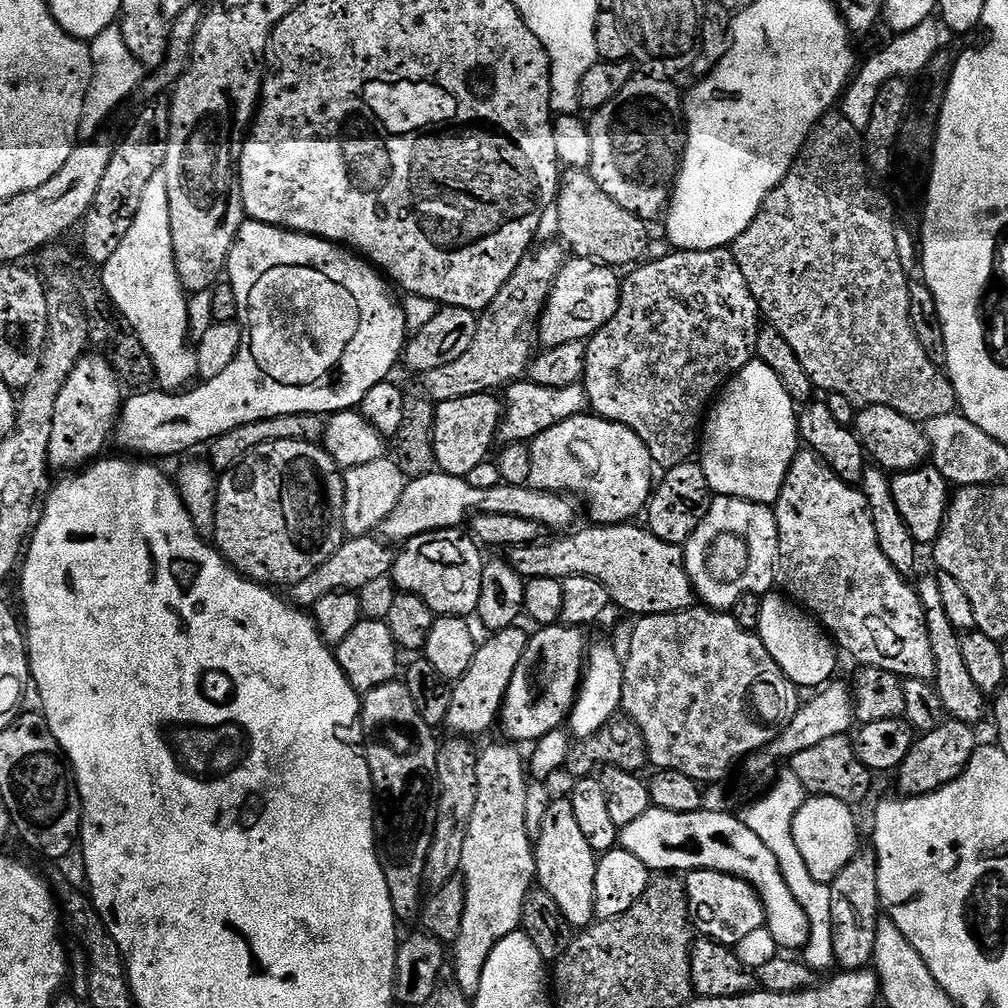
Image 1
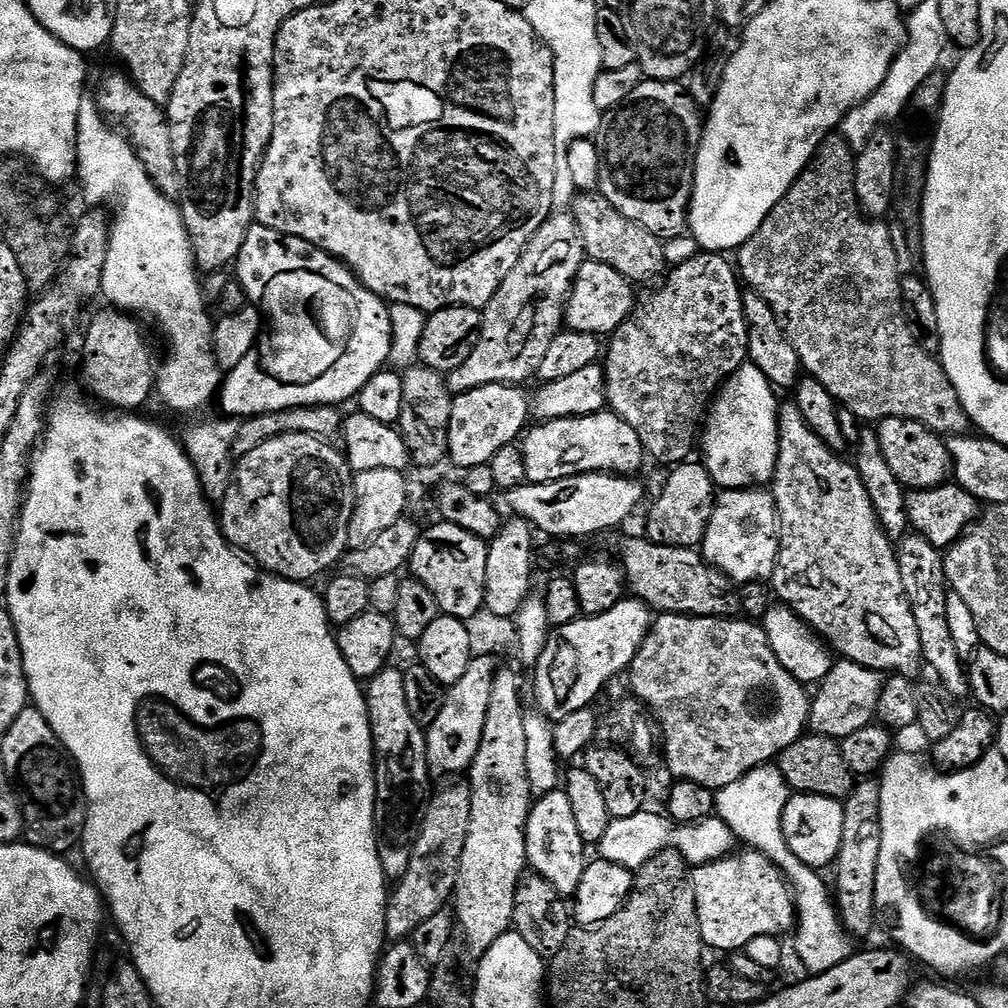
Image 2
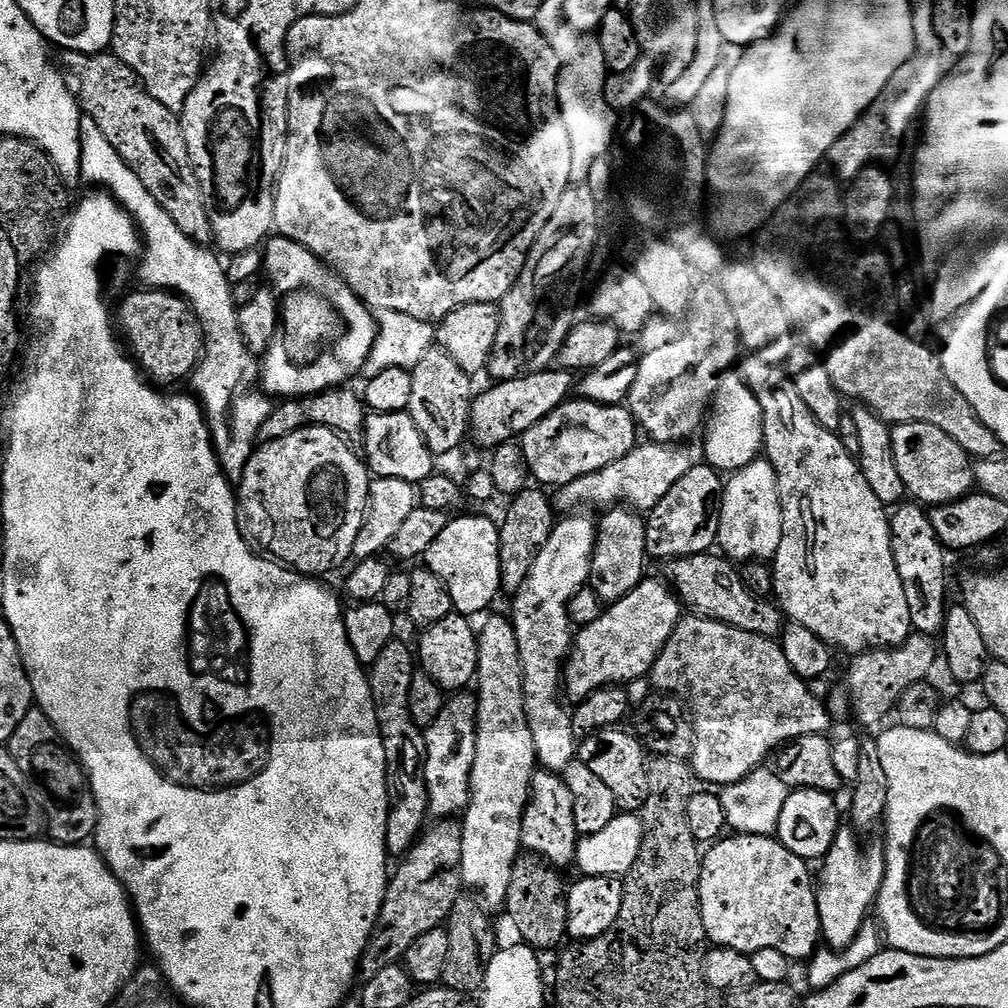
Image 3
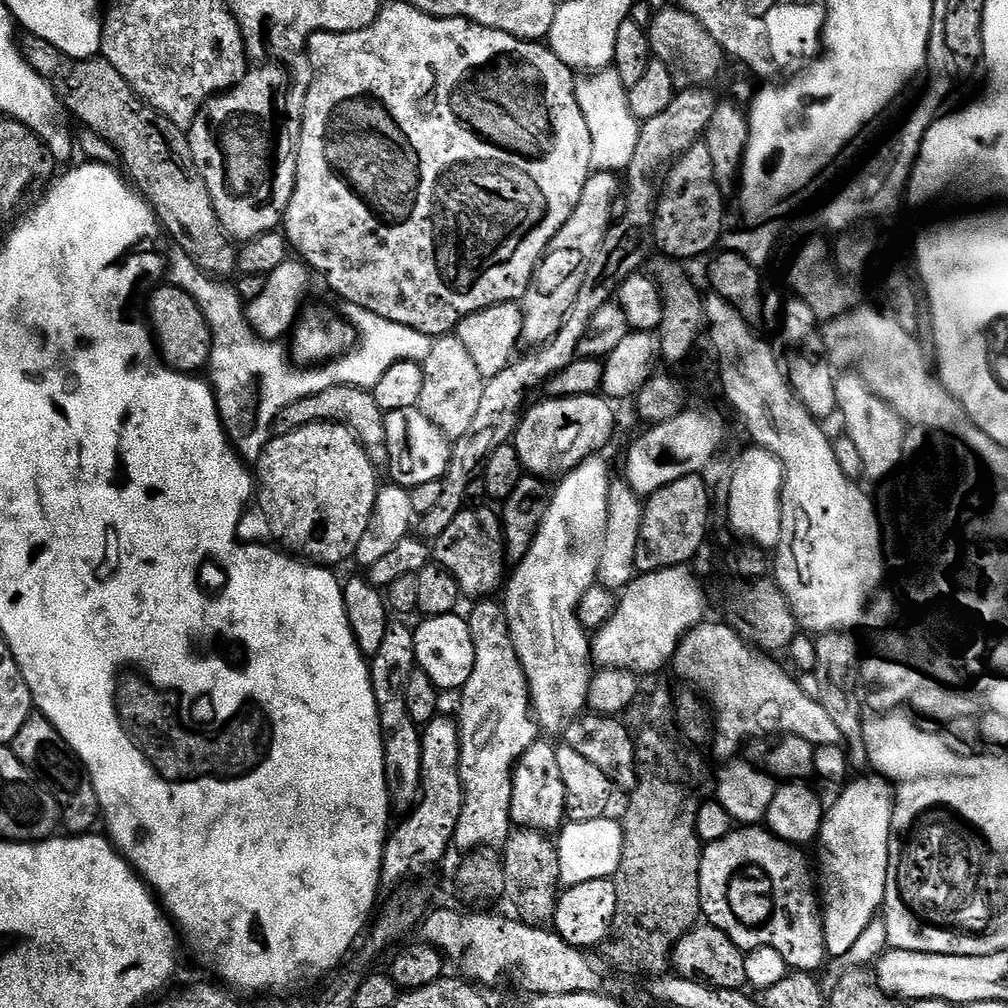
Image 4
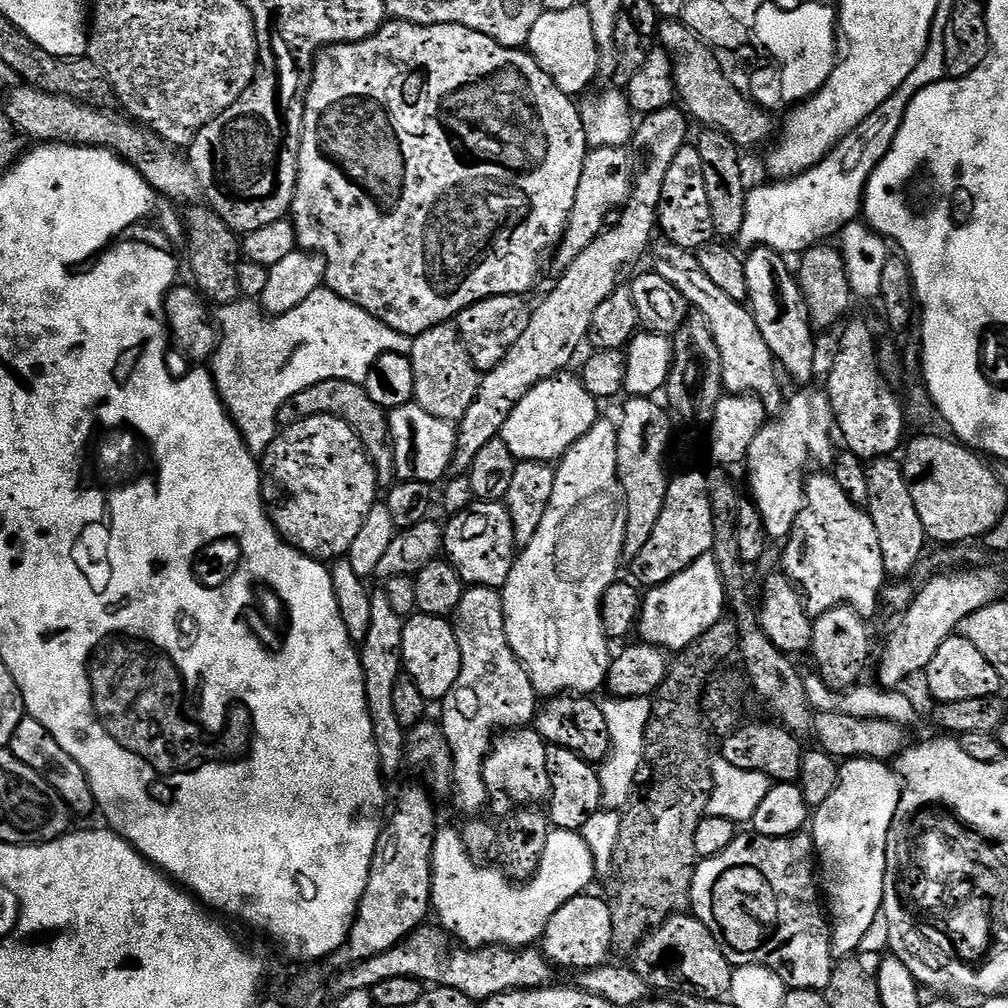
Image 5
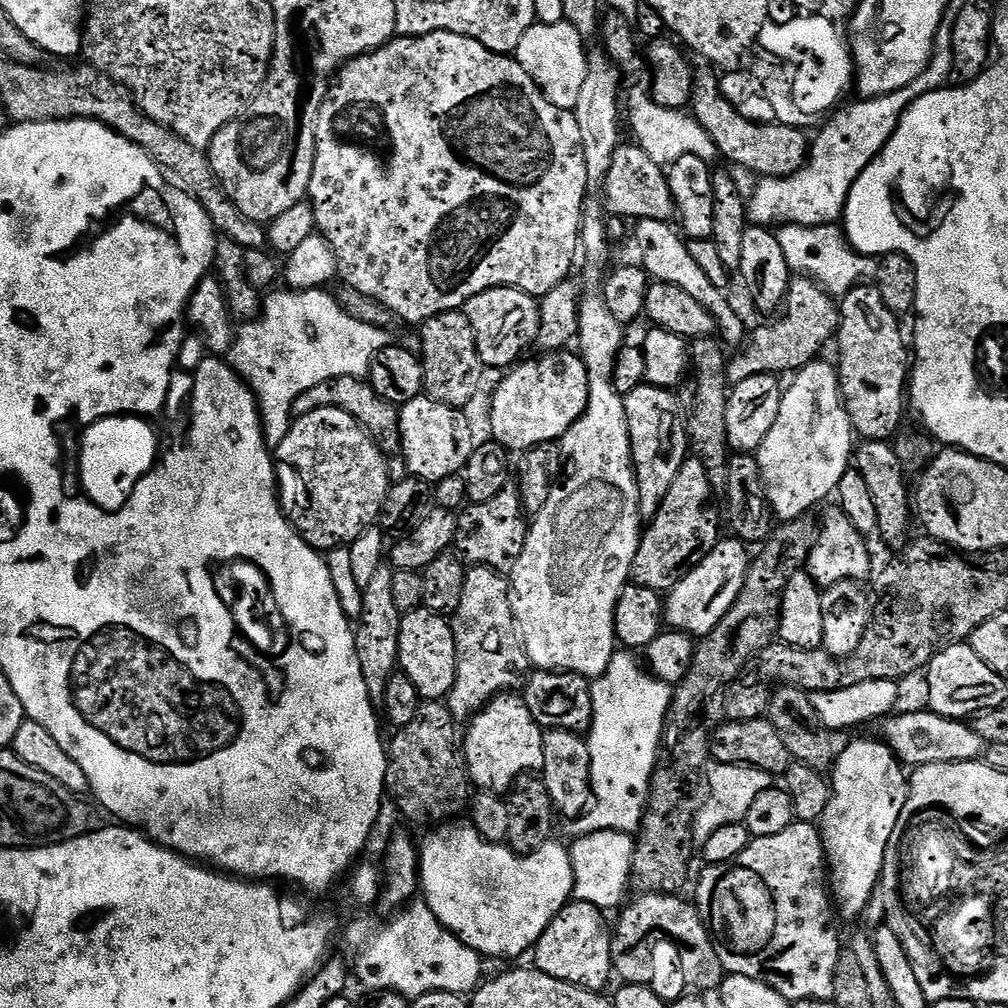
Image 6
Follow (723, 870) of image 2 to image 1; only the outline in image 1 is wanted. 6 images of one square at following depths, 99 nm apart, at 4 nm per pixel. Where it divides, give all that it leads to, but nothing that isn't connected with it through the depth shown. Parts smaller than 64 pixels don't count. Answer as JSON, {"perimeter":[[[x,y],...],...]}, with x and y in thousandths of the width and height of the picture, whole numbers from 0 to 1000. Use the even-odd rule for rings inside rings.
{"perimeter":[[[692,861],[681,869],[683,902],[687,908],[687,920],[695,930],[710,933],[713,937],[729,938],[747,923],[759,920],[758,897],[746,878],[723,865],[709,865]]]}

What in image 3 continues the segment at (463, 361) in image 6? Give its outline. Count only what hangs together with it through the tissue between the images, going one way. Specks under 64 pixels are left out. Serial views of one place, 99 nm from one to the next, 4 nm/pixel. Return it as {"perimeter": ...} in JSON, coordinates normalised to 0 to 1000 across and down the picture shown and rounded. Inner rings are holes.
{"perimeter":[[[431,343],[423,351],[419,351],[419,359],[408,366],[409,382],[407,383],[407,399],[404,403],[404,411],[415,425],[415,431],[423,438],[423,442],[429,447],[430,453],[437,454],[443,448],[448,448],[460,433],[466,429],[466,414],[468,411],[469,374],[458,367],[452,359],[437,344]]]}

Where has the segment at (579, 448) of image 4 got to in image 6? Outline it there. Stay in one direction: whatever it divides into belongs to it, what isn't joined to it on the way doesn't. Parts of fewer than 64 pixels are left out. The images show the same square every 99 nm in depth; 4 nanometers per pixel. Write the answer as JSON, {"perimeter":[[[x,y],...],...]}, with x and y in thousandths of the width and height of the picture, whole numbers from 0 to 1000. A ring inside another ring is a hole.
{"perimeter":[[[567,347],[545,349],[536,355],[513,360],[488,393],[487,436],[508,450],[556,438],[583,406],[583,368],[578,356]]]}

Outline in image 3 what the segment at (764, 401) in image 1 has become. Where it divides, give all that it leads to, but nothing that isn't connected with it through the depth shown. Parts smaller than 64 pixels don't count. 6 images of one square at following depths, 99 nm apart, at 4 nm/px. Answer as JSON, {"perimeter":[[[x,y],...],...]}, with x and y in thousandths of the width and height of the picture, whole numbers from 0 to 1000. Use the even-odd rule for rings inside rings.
{"perimeter":[[[733,368],[720,370],[712,379],[712,387],[706,395],[704,408],[700,414],[700,428],[697,433],[697,455],[715,470],[731,468],[744,462],[744,458],[755,455],[758,443],[756,403],[752,403],[752,395],[746,390]]]}

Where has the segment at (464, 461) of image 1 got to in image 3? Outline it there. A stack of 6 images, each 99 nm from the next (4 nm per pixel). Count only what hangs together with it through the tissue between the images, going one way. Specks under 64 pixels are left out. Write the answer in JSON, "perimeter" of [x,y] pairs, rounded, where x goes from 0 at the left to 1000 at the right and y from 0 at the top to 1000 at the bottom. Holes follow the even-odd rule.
{"perimeter":[[[548,368],[527,369],[525,373],[518,373],[515,377],[498,377],[489,380],[489,385],[482,386],[477,393],[475,390],[468,398],[467,436],[472,436],[481,446],[493,444],[496,440],[505,439],[509,434],[519,434],[521,429],[538,419],[538,415],[542,415],[551,405],[561,400],[569,389],[568,370]]]}

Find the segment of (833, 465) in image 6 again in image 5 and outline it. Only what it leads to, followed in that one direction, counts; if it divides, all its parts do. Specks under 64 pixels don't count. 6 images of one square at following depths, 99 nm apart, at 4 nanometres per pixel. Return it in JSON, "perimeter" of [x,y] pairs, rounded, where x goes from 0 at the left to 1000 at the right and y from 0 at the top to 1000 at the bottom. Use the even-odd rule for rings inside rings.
{"perimeter":[[[794,387],[787,397],[785,394],[777,408],[767,416],[771,417],[767,421],[766,418],[759,420],[752,435],[744,438],[740,457],[742,484],[746,487],[744,495],[756,510],[758,524],[766,538],[781,537],[792,510],[798,505],[802,444],[815,443],[821,437],[821,428],[827,425],[825,400],[821,398],[820,388],[802,388],[806,387]]]}

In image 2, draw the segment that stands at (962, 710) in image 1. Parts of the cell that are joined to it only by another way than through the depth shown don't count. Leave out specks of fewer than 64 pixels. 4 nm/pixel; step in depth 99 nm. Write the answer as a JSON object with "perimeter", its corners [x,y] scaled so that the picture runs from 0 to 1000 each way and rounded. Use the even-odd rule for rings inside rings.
{"perimeter":[[[902,530],[888,541],[891,565],[895,569],[895,581],[911,617],[911,637],[915,637],[913,650],[918,660],[929,666],[928,674],[949,692],[961,689],[960,665],[958,656],[946,642],[946,632],[942,630],[942,617],[938,614],[938,593],[942,586],[937,568],[937,553],[934,545],[926,542],[919,534]]]}

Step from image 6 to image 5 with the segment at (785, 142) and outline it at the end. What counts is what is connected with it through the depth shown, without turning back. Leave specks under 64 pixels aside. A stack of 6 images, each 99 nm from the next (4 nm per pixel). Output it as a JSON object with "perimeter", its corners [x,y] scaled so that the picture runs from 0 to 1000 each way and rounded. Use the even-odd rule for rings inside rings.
{"perimeter":[[[660,19],[658,23],[653,44],[667,57],[671,94],[682,114],[689,122],[691,119],[692,122],[698,123],[694,125],[711,127],[712,130],[718,131],[735,149],[750,147],[758,142],[761,144],[767,138],[766,119],[762,116],[765,114],[720,77],[710,49],[695,40],[677,22]]]}

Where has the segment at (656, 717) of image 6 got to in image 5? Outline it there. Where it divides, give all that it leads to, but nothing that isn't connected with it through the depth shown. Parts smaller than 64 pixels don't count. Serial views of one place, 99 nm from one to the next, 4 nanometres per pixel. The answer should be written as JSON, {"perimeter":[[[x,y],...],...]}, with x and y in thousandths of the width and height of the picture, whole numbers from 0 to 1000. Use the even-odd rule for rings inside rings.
{"perimeter":[[[634,690],[633,692],[604,693],[604,698],[598,699],[601,720],[605,724],[607,744],[602,754],[594,759],[595,779],[599,785],[598,801],[603,804],[615,804],[628,793],[627,781],[631,778],[631,761],[639,754],[639,729],[643,723],[643,714],[647,710],[647,694]]]}

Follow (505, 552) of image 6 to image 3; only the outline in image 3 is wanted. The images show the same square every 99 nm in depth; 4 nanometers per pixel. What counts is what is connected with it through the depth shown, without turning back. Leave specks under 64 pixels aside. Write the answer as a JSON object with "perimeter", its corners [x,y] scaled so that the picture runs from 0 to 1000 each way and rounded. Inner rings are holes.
{"perimeter":[[[456,512],[445,515],[442,526],[431,534],[431,539],[427,546],[419,553],[420,559],[438,577],[442,579],[442,585],[446,587],[448,602],[455,610],[465,613],[471,612],[471,607],[483,608],[488,598],[492,595],[492,590],[497,590],[496,582],[496,525],[493,517],[483,516],[480,512]]]}

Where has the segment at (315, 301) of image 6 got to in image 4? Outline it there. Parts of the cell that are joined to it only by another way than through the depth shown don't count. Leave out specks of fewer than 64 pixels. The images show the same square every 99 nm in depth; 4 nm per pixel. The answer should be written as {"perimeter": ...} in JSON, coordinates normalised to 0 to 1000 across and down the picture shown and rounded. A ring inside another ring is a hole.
{"perimeter":[[[175,248],[172,251],[172,254],[168,253],[165,258],[166,277],[173,285],[185,288],[185,292],[188,292],[188,296],[192,296],[192,300],[196,300],[196,304],[210,328],[210,346],[204,362],[204,370],[206,369],[207,373],[205,376],[208,378],[211,392],[214,393],[214,406],[218,408],[218,418],[222,421],[222,430],[231,441],[239,442],[238,440],[244,439],[245,437],[256,436],[258,429],[265,430],[279,407],[288,403],[288,399],[296,399],[296,395],[308,395],[308,391],[319,391],[319,387],[327,387],[327,383],[351,383],[368,387],[375,379],[375,375],[379,375],[379,371],[387,363],[400,357],[420,358],[425,349],[427,335],[423,331],[399,323],[395,319],[387,319],[362,306],[345,302],[343,317],[351,326],[352,332],[353,329],[357,332],[357,338],[349,346],[346,344],[340,351],[316,363],[295,363],[288,356],[287,346],[283,342],[281,345],[281,340],[262,337],[250,328],[246,322],[243,299],[239,298],[229,281],[219,280],[217,277],[204,273],[196,264],[192,264],[192,260],[184,250]]]}

